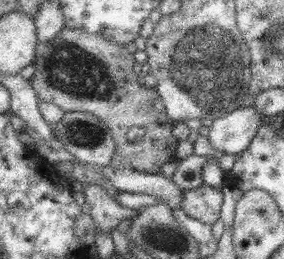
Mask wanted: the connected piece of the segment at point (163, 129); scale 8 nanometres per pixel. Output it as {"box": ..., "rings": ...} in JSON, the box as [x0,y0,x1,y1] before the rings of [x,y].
{"box":[29,27,179,173],"rings":[[[66,27],[55,38],[45,42],[46,45],[36,45],[36,53],[31,61],[34,73],[29,84],[39,101],[53,103],[64,112],[86,112],[102,121],[115,145],[109,167],[125,167],[140,173],[158,173],[166,161],[175,159],[179,141],[172,136],[172,123],[166,118],[165,107],[158,92],[154,88],[144,87],[137,78],[136,62],[132,53],[100,34],[89,34],[84,30]]]}

